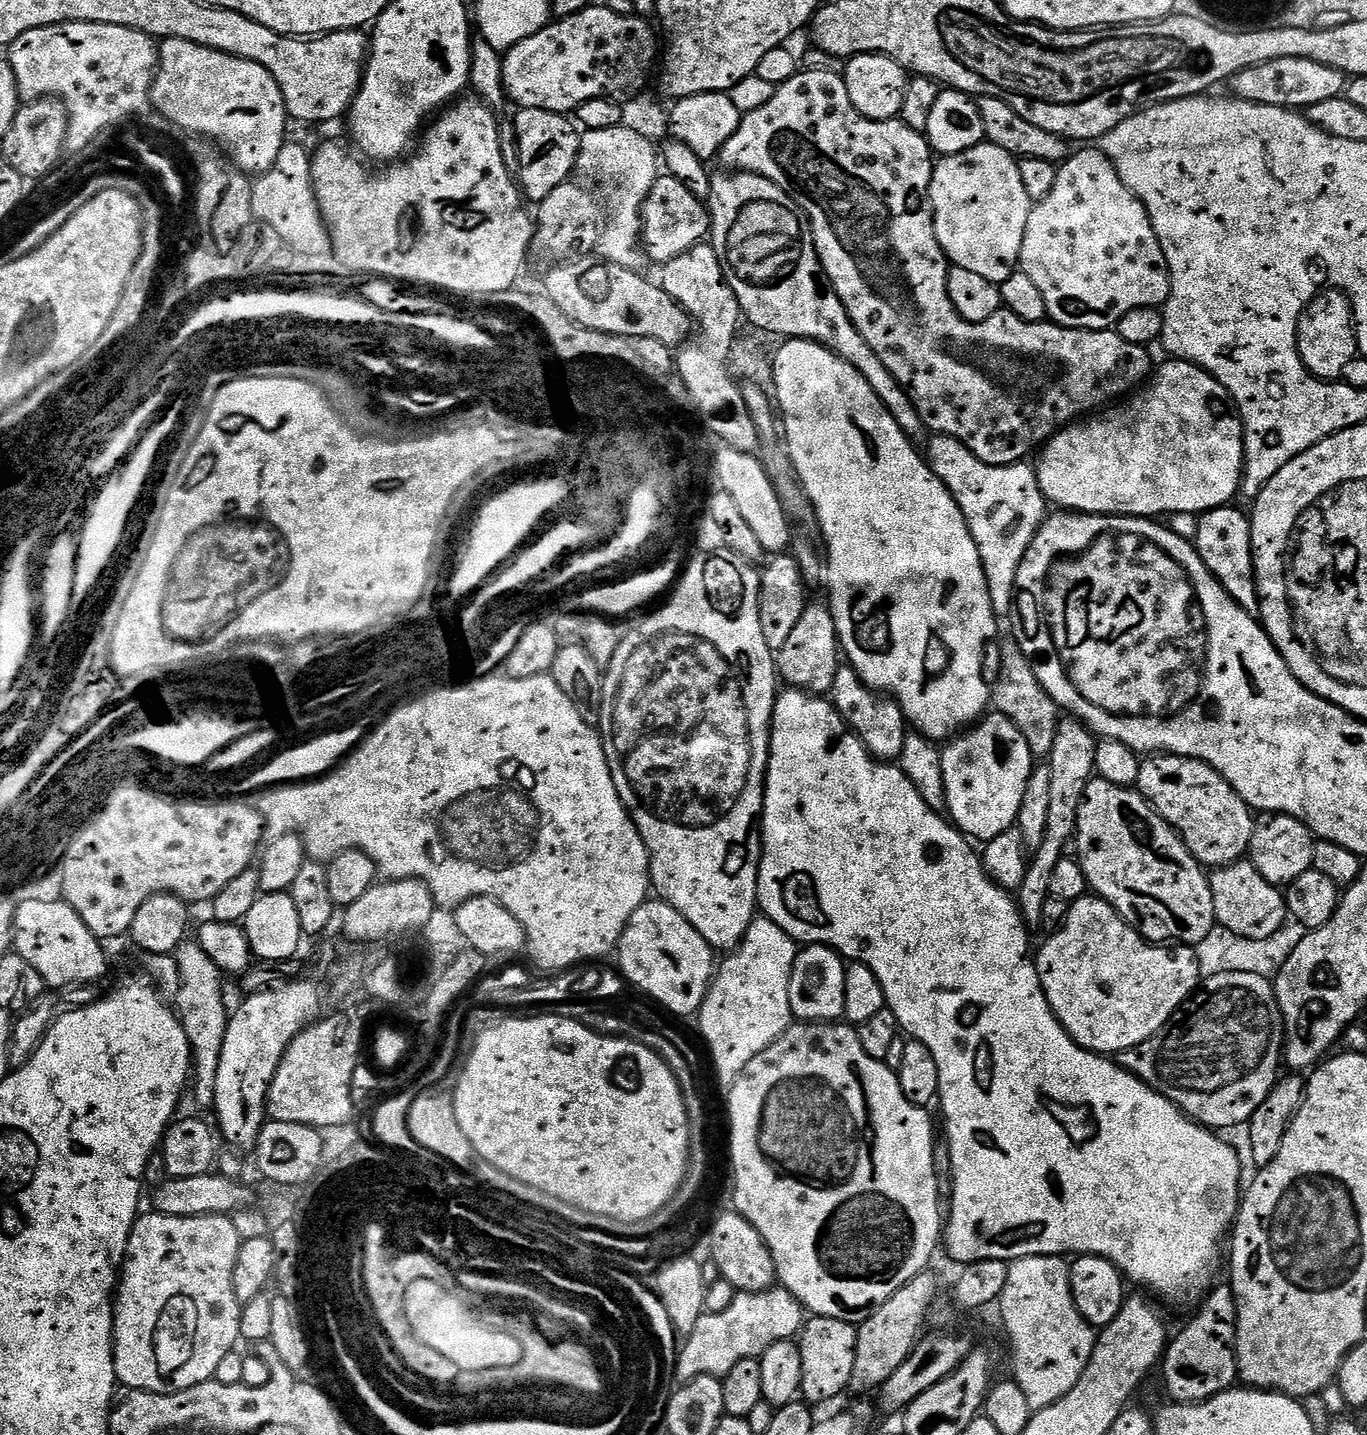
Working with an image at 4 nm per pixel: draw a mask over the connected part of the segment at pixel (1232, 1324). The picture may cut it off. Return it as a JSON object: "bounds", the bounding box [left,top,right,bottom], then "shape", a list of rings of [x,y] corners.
{"bounds":[1164,1283,1237,1404],"shape":[[[1227,1283],[1219,1284],[1199,1301],[1195,1309],[1196,1317],[1177,1336],[1175,1333],[1171,1337],[1164,1350],[1164,1384],[1172,1395],[1169,1397],[1177,1404],[1209,1400],[1237,1383],[1236,1349],[1233,1344],[1236,1339],[1236,1296]]]}

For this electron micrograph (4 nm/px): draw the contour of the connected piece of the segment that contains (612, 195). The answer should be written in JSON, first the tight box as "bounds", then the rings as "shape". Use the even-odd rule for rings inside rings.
{"bounds":[576,126,658,270],"shape":[[[621,126],[610,130],[587,130],[581,135],[576,172],[584,175],[585,181],[597,180],[608,195],[606,219],[598,245],[601,261],[633,270],[643,269],[643,264],[646,264],[641,237],[641,212],[658,177],[656,164],[658,168],[657,145],[635,130]]]}

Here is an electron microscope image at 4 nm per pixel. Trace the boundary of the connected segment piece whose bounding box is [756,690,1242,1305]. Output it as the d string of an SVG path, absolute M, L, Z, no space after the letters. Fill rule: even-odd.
M784 690L777 695L776 705L772 711L772 730L768 742L768 775L764 782L764 815L762 817L762 855L760 858L760 873L758 874L758 890L756 891L756 899L758 908L763 915L770 917L783 932L792 940L799 942L801 945L821 944L827 948L833 948L838 955L843 956L845 961L854 964L865 964L870 970L874 970L874 974L878 978L878 982L884 991L884 1003L888 1009L894 1014L896 1023L901 1033L907 1034L913 1040L922 1042L922 1046L926 1046L926 1050L930 1050L930 1054L934 1054L934 1062L938 1062L938 1086L940 1087L940 1095L938 1097L938 1105L944 1111L944 1124L948 1127L948 1135L946 1141L949 1144L950 1158L952 1159L952 1178L953 1178L953 1210L946 1220L942 1228L942 1247L957 1265L963 1266L973 1264L979 1260L1006 1260L1014 1261L1022 1258L1030 1258L1031 1256L1062 1256L1065 1258L1075 1258L1081 1256L1097 1256L1098 1258L1106 1258L1124 1275L1125 1281L1129 1285L1137 1284L1140 1288L1149 1288L1153 1292L1153 1297L1161 1296L1168 1304L1192 1304L1195 1305L1213 1287L1214 1281L1217 1279L1216 1271L1220 1268L1220 1243L1225 1243L1226 1237L1229 1235L1230 1229L1233 1227L1236 1211L1240 1208L1242 1199L1242 1183L1240 1184L1240 1156L1223 1140L1223 1135L1217 1134L1211 1128L1205 1128L1202 1124L1197 1124L1191 1120L1185 1112L1178 1106L1174 1106L1174 1102L1170 1102L1162 1094L1158 1094L1150 1086L1146 1086L1134 1074L1130 1074L1125 1068L1120 1067L1115 1059L1109 1058L1104 1054L1095 1052L1087 1052L1085 1048L1080 1048L1074 1041L1068 1037L1068 1032L1060 1024L1058 1019L1052 1013L1050 1002L1046 998L1046 994L1040 985L1040 979L1036 973L1036 966L1033 957L1028 956L1028 935L1030 929L1024 923L1020 906L1016 903L1013 893L1006 888L999 888L991 878L988 877L988 871L984 869L984 861L971 848L969 837L965 836L955 824L949 822L937 809L932 808L918 794L918 790L914 790L914 784L910 782L910 778L906 778L906 774L895 763L884 763L876 759L868 752L866 746L855 735L849 731L843 718L835 710L830 699L824 696L813 696L810 692L801 692L799 690Z

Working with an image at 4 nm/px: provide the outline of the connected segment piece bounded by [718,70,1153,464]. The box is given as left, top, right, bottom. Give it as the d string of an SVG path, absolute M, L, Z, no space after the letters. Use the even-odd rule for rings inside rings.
M800 70L795 76L791 76L784 84L779 85L775 89L773 97L770 98L762 106L758 106L753 112L743 113L740 117L740 125L734 134L734 138L730 138L730 142L726 142L726 146L720 151L718 157L719 163L724 166L735 166L741 172L757 172L762 178L766 178L770 182L774 182L774 186L778 186L785 194L795 202L797 208L808 218L808 223L812 230L812 241L816 247L816 252L820 255L820 264L824 267L824 275L827 283L838 294L838 298L842 302L842 306L846 306L848 317L854 322L854 326L858 330L858 334L862 334L862 338L866 338L866 342L870 346L870 350L874 350L874 354L878 354L878 358L882 358L882 366L886 366L886 370L890 370L890 374L894 374L894 378L906 390L906 394L910 398L910 402L918 410L918 414L922 418L925 429L929 433L939 434L941 436L949 436L958 441L962 446L966 446L966 450L970 450L970 454L978 457L983 464L1018 464L1021 463L1028 455L1035 453L1037 449L1048 443L1061 428L1073 423L1077 418L1083 417L1085 414L1091 413L1093 410L1103 409L1105 406L1111 405L1113 402L1119 401L1125 394L1131 393L1133 390L1139 389L1141 385L1149 379L1150 373L1153 371L1152 363L1148 357L1148 350L1145 345L1135 344L1134 342L1126 342L1126 338L1122 338L1115 330L1105 330L1102 332L1091 332L1090 330L1082 330L1081 328L1061 328L1059 324L1045 322L1043 324L1031 324L1022 318L1018 318L1013 312L1001 310L995 312L990 318L986 318L986 322L966 322L954 310L954 306L948 297L948 270L950 261L945 256L942 246L936 237L936 220L932 216L932 199L928 197L928 191L932 185L932 169L934 167L934 153L932 145L928 142L928 137L923 132L915 132L910 130L910 126L906 126L899 120L871 120L862 114L858 114L858 110L854 110L854 102L850 102L850 93L846 90L846 82L844 77L838 73L828 73L822 70Z

